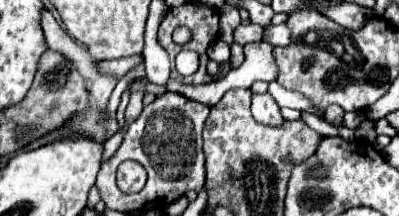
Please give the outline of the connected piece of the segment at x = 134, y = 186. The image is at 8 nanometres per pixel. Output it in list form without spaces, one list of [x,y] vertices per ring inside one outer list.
[[[127,160],[119,165],[116,182],[122,192],[140,192],[146,184],[146,170],[138,162]]]

